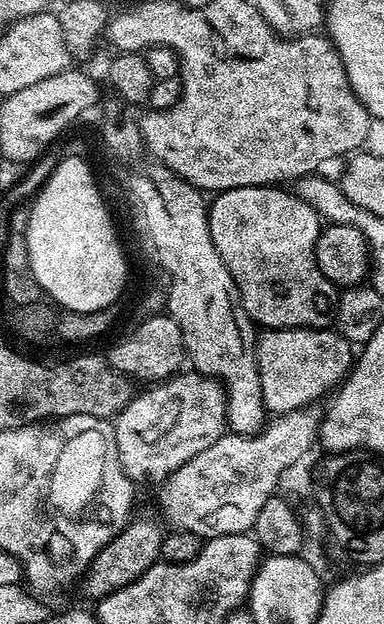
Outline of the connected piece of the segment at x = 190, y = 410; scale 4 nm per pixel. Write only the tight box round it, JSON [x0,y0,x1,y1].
[115,373,227,485]

